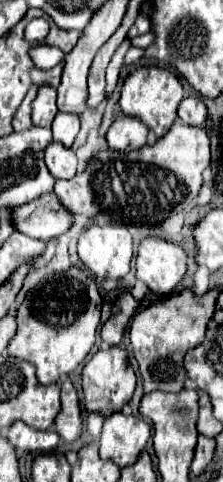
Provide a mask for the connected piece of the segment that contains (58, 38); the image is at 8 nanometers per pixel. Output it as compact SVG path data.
M44 16L48 22L50 22L50 32L48 32L48 36L46 36L46 44L54 44L54 46L58 46L64 54L68 54L74 46L76 46L76 42L78 42L78 38L82 36L82 32L80 30L62 30L62 28L58 28L54 22L52 22L52 18L48 18L48 16Z

